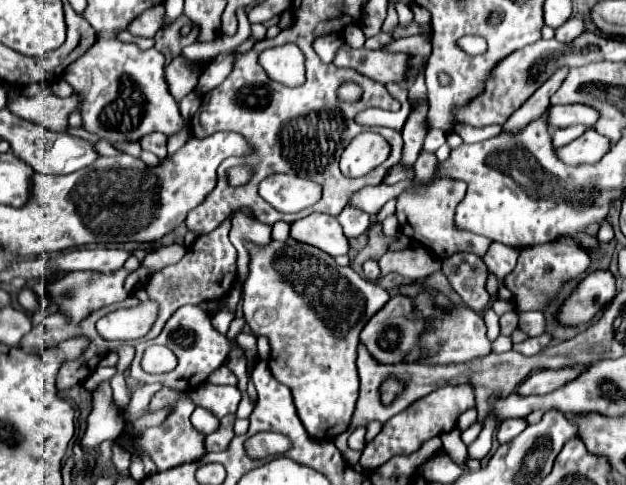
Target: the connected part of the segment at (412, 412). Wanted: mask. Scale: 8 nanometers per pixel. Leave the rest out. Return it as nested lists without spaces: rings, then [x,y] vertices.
[[[467,385],[441,387],[431,391],[429,395],[421,397],[419,401],[415,401],[413,405],[409,405],[405,411],[401,411],[395,417],[391,417],[383,425],[381,433],[373,441],[369,441],[365,445],[365,449],[361,453],[361,459],[359,459],[361,467],[363,469],[377,469],[377,467],[385,465],[395,455],[411,455],[411,453],[415,453],[421,447],[423,441],[453,430],[457,424],[457,417],[469,407],[475,407],[475,395],[473,395],[473,389],[467,387]]]

